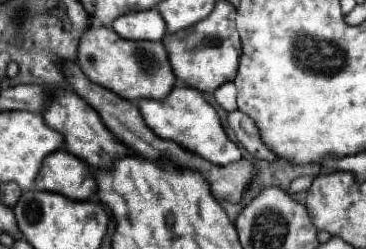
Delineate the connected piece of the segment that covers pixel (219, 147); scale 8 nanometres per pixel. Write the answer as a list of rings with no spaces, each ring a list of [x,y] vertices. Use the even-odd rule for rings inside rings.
[[[175,86],[165,100],[139,100],[139,110],[147,126],[159,138],[173,140],[175,144],[181,144],[185,150],[201,156],[203,160],[211,164],[227,166],[227,164],[241,160],[241,150],[225,134],[225,128],[215,108],[201,96],[201,92],[189,86]]]

